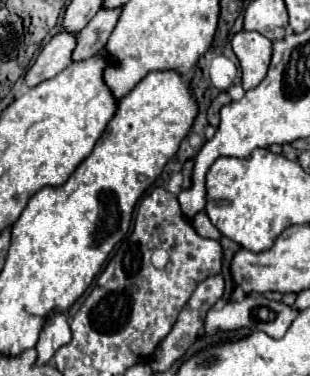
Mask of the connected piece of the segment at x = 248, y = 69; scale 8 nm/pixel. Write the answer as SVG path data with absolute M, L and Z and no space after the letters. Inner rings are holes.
M240 31L232 39L232 49L242 67L242 87L254 89L270 67L272 41L256 31Z

